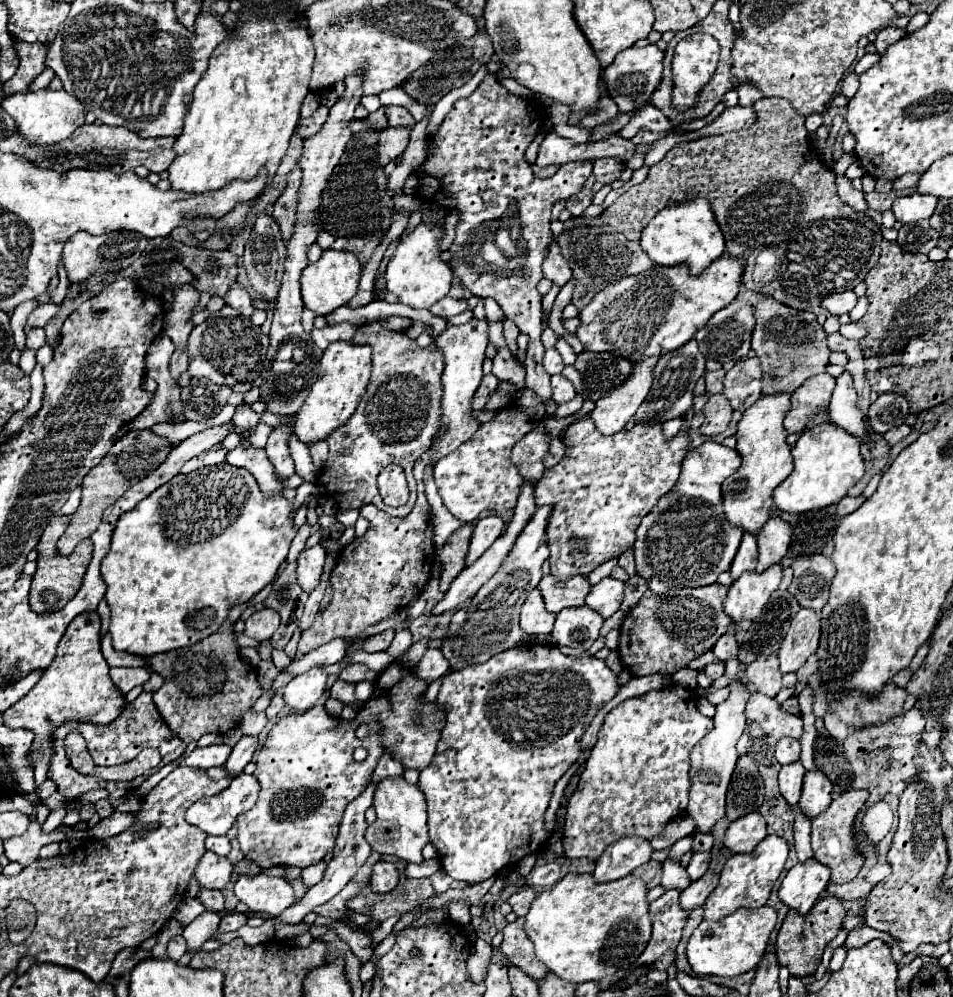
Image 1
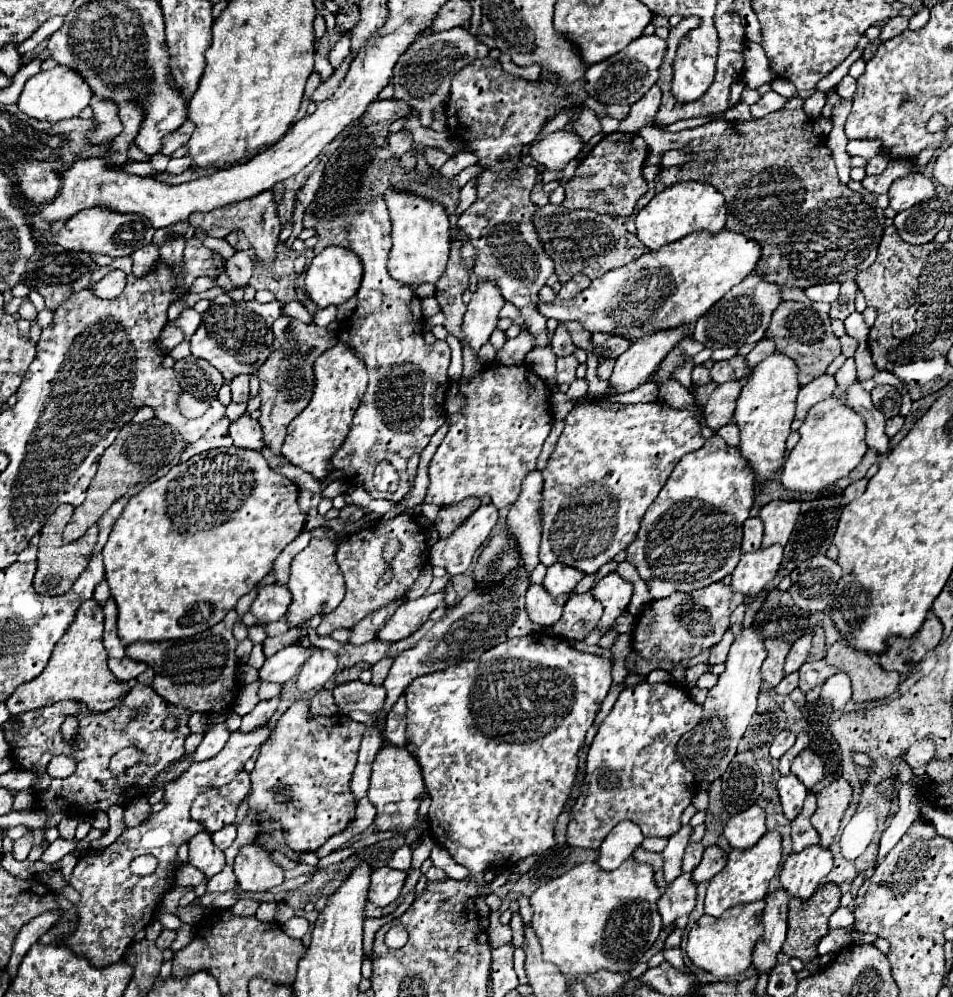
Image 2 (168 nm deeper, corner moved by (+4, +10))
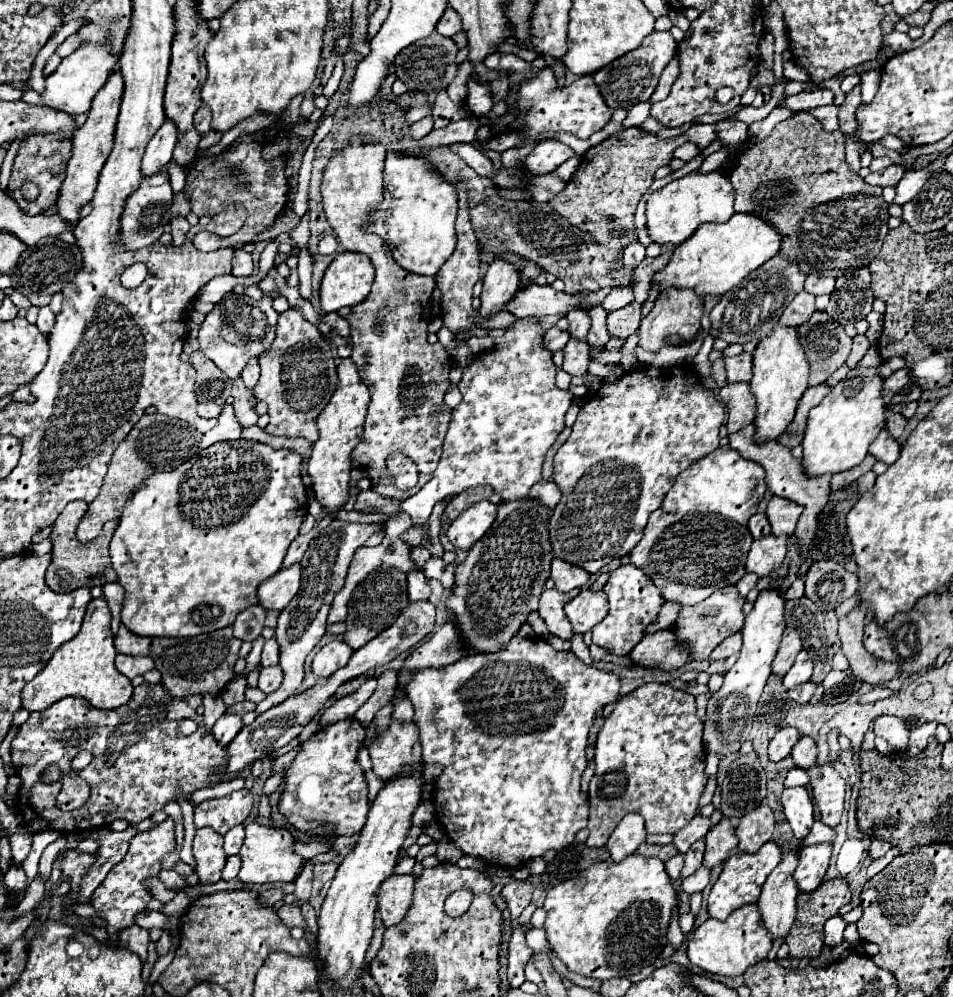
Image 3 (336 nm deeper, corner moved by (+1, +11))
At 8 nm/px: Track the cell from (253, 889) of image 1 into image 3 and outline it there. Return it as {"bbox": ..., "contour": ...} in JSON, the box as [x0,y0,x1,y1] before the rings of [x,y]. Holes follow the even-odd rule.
{"bbox":[239,823,303,883],"contour":[[[249,823],[245,825],[247,837],[241,847],[241,871],[239,871],[239,881],[243,883],[289,883],[295,881],[301,867],[303,859],[295,853],[295,837],[287,829],[275,829],[275,827],[263,827],[259,823]]]}

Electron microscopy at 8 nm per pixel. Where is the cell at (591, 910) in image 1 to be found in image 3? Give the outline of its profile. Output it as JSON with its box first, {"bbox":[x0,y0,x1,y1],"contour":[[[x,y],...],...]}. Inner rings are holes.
{"bbox":[545,853,677,979],"contour":[[[631,853],[619,863],[593,863],[581,877],[555,885],[545,897],[545,931],[569,971],[593,979],[629,977],[653,965],[667,945],[667,927],[677,891],[657,857]]]}

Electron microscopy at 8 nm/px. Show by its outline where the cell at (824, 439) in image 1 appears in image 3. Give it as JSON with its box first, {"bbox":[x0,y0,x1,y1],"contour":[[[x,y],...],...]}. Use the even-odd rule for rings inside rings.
{"bbox":[803,367,885,477],"contour":[[[855,367],[829,391],[829,395],[817,407],[809,411],[803,439],[803,463],[807,475],[817,477],[825,473],[841,473],[853,469],[865,459],[869,445],[885,427],[883,381],[885,379],[877,369]]]}

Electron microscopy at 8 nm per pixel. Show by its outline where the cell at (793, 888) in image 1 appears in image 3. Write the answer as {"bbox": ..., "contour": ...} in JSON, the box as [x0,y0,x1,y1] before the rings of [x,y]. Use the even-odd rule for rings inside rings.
{"bbox":[793,843,831,891],"contour":[[[831,843],[807,845],[799,849],[799,865],[793,873],[801,891],[813,891],[823,883],[831,859]]]}

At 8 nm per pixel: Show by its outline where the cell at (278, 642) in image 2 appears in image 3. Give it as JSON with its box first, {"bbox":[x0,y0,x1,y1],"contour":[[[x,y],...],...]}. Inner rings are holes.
{"bbox":[261,639,279,667],"contour":[[[273,639],[265,641],[265,647],[263,647],[263,655],[261,655],[261,667],[271,667],[271,665],[277,665],[279,661],[279,647],[273,645]]]}

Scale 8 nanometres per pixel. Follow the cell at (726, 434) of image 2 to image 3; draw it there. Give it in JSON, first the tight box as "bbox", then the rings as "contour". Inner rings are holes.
{"bbox":[729,425,831,579],"contour":[[[747,425],[743,429],[739,429],[737,433],[731,433],[729,435],[729,447],[739,451],[745,459],[749,461],[755,461],[759,463],[765,471],[767,471],[767,487],[773,495],[779,495],[779,497],[787,497],[791,501],[795,501],[797,505],[803,505],[805,511],[797,523],[797,529],[795,529],[795,537],[797,537],[797,543],[799,543],[799,549],[801,549],[801,555],[803,555],[803,563],[799,567],[799,579],[805,579],[813,559],[809,555],[813,543],[815,543],[815,537],[817,537],[817,521],[819,521],[819,515],[821,511],[825,509],[827,501],[829,501],[829,493],[831,493],[831,487],[829,487],[829,479],[831,475],[819,475],[819,477],[809,477],[805,475],[803,471],[803,461],[801,459],[795,459],[791,455],[791,451],[785,451],[785,447],[781,447],[777,441],[767,441],[767,443],[757,443],[755,441],[755,427],[753,425]]]}

